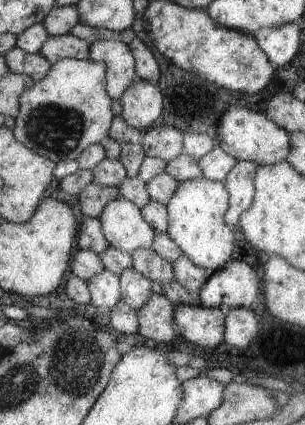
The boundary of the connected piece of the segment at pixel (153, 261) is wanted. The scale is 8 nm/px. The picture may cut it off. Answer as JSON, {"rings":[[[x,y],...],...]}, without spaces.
{"rings":[[[151,248],[136,249],[131,252],[131,257],[132,268],[152,282],[162,284],[175,278],[172,263],[158,256]]]}

